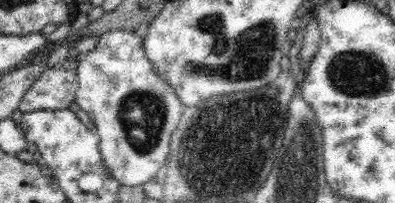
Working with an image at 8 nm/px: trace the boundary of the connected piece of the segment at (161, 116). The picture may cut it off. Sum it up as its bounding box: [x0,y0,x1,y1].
[74,30,182,186]

